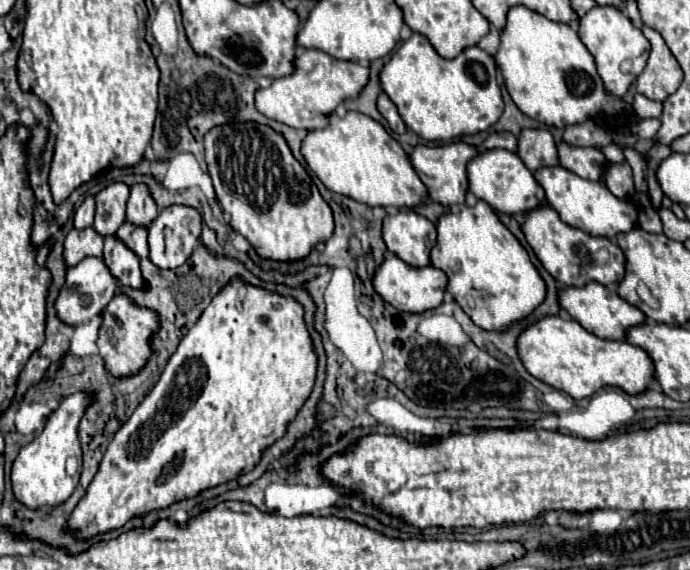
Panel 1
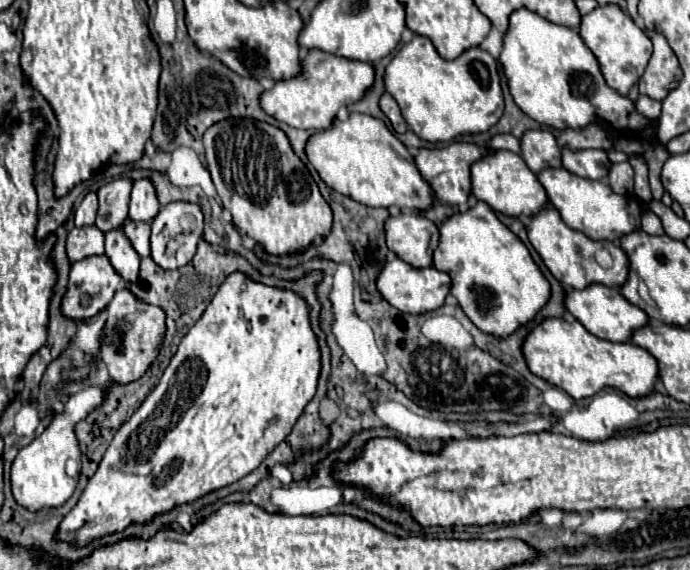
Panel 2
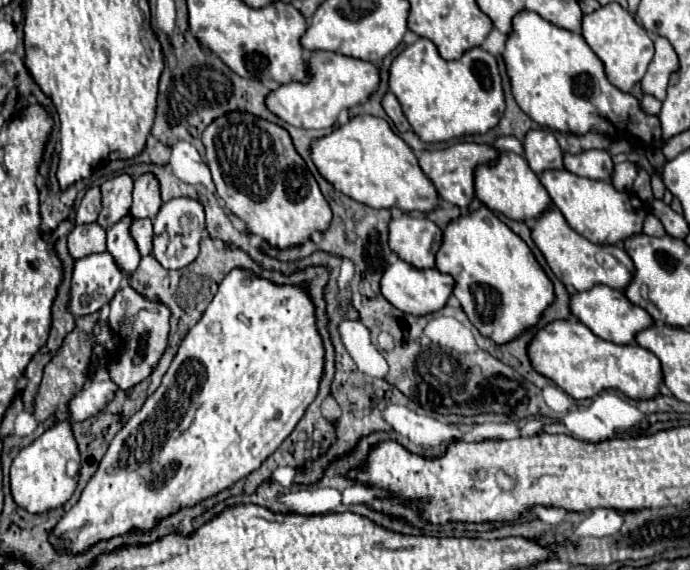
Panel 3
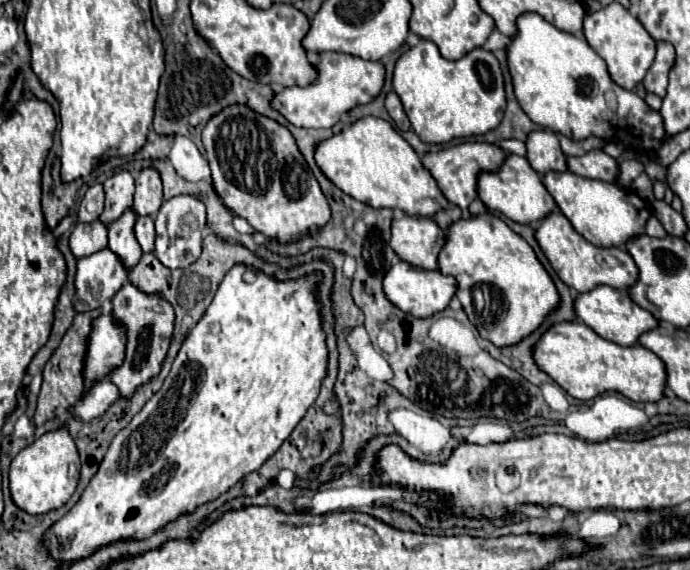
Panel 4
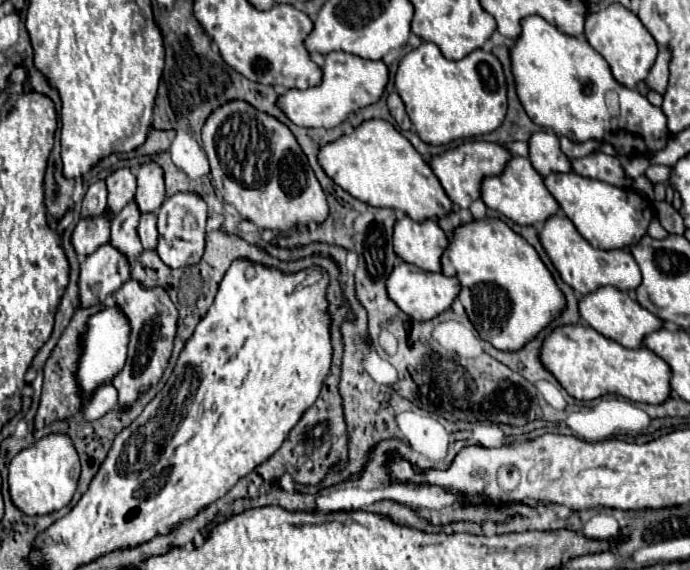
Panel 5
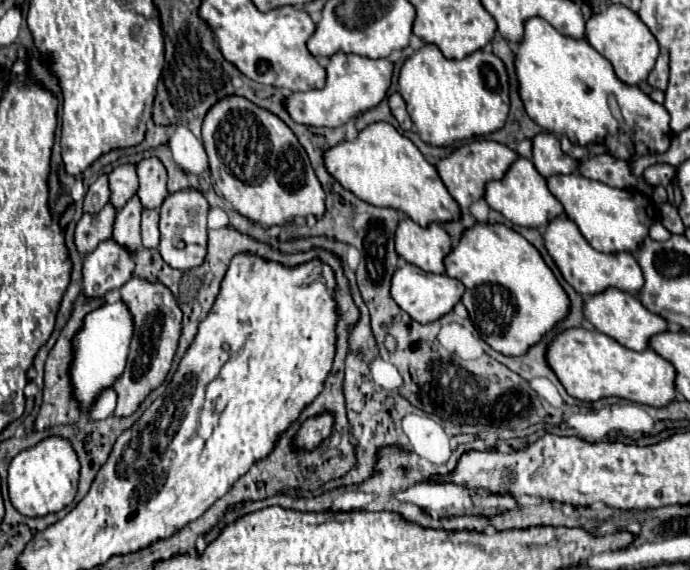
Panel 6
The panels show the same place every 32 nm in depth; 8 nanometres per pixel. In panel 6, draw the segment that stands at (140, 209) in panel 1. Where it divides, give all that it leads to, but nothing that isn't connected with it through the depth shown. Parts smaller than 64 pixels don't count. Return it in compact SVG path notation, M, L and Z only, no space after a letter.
M148 158L138 164L138 198L144 210L156 210L164 202L168 190L166 190L166 172L160 160Z

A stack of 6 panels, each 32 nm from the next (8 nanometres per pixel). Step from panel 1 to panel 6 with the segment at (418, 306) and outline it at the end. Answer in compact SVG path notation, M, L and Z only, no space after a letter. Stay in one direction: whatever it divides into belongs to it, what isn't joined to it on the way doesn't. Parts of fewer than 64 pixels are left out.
M408 262L398 266L394 276L392 276L392 280L390 280L390 296L394 298L394 302L406 314L410 314L416 322L422 322L422 324L434 322L440 316L448 314L454 308L454 304L460 300L462 292L464 292L464 284L460 284L460 280L444 276L444 274L424 272L418 266L408 264Z

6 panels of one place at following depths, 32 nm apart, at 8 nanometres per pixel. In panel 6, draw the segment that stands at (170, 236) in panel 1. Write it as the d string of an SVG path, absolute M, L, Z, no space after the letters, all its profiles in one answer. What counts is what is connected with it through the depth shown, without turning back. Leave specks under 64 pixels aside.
M174 192L160 206L160 256L170 268L188 270L204 260L206 252L206 214L208 202L200 192Z

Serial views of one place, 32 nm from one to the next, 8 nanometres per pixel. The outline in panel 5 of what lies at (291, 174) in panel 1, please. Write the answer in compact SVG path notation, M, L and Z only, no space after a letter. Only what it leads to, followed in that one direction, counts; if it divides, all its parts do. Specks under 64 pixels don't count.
M240 100L224 104L208 116L202 128L202 148L210 162L216 194L260 230L286 234L310 222L322 224L328 218L326 196L304 152L292 132L276 118L256 112Z

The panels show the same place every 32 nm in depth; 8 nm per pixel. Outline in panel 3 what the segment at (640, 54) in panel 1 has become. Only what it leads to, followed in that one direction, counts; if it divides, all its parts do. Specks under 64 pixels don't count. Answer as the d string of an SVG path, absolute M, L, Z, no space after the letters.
M608 4L592 14L586 14L582 20L582 38L592 48L592 52L602 60L604 72L608 76L608 82L616 86L622 92L630 92L630 88L642 80L652 56L654 56L654 44L648 32L638 26L632 18L632 14L620 4Z

